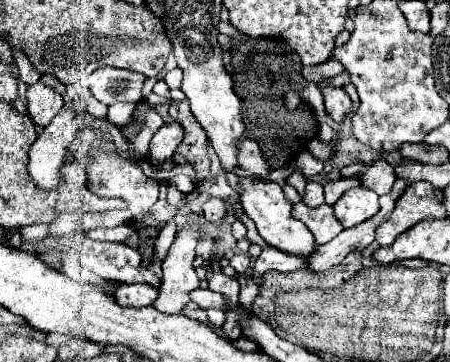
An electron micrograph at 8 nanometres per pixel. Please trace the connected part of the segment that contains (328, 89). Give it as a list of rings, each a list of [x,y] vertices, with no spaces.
[[[322,79],[322,81],[318,83],[318,87],[320,87],[322,95],[324,95],[324,103],[326,103],[326,113],[328,113],[328,117],[330,117],[334,123],[342,125],[348,109],[352,107],[350,97],[346,95],[346,91],[344,91],[342,87],[334,87],[332,83],[328,83],[328,79]]]

